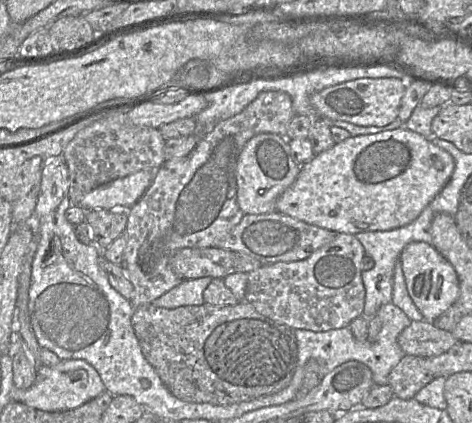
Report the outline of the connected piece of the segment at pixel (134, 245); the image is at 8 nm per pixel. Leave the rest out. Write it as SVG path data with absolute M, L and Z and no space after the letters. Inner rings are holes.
M282 91L261 93L243 111L218 123L209 133L201 137L188 155L165 159L156 170L150 186L127 213L126 247L122 267L133 285L133 297L130 302L134 308L152 305L154 300L183 281L169 265L172 253L184 248L216 247L239 224L244 212L237 202L236 166L242 149L252 137L261 133L277 134L288 139L287 128L295 115L292 99L287 93Z

